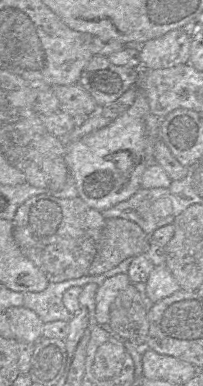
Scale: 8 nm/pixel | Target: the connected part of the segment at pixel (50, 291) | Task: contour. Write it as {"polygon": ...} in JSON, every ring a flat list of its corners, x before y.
{"polygon":[[133,258,123,260,113,269,100,275,85,275,81,278,71,279,59,283,49,282,41,292,24,293,24,307,33,310,43,323,53,321,69,322,72,315,63,304,62,297,66,290,71,287,83,287,88,283,101,285,107,278,116,274,127,274]]}

